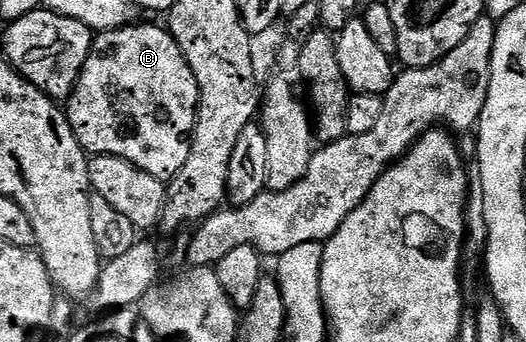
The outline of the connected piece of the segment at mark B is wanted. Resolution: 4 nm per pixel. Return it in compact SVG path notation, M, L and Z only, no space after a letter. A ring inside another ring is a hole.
M142 25L122 26L119 30L104 30L91 41L90 55L80 72L78 83L74 85L74 90L65 103L64 109L66 111L66 119L70 121L72 132L87 155L111 154L117 158L123 158L132 164L136 164L136 168L148 172L148 176L156 176L161 182L169 184L180 172L180 168L184 168L184 164L188 164L190 140L194 133L194 124L198 121L198 85L196 84L196 76L192 72L188 60L180 52L180 48L176 44L174 37L171 36L169 29L165 25Z

